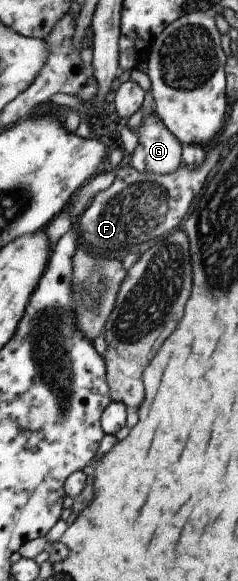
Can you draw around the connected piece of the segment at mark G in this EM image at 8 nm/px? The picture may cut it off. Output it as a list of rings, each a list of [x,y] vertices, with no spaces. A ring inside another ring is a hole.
[[[157,114],[143,119],[137,133],[138,144],[131,154],[131,159],[139,172],[155,172],[157,176],[169,176],[181,168],[184,146]]]

